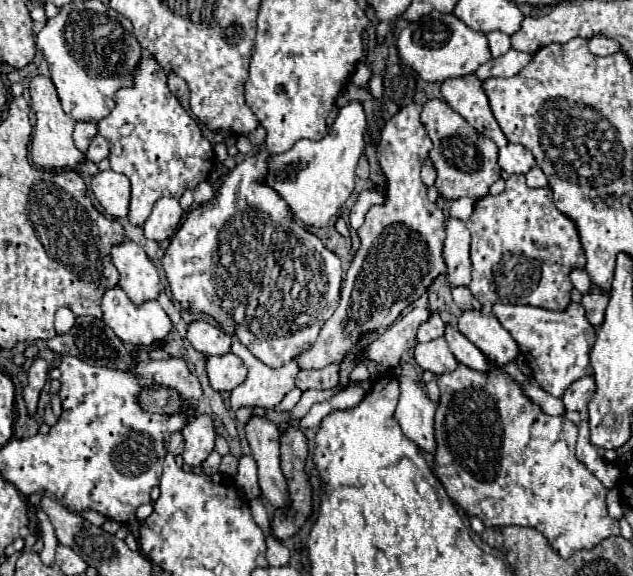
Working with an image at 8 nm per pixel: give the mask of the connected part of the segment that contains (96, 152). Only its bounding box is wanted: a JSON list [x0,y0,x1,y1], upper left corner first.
[86,135,110,163]

